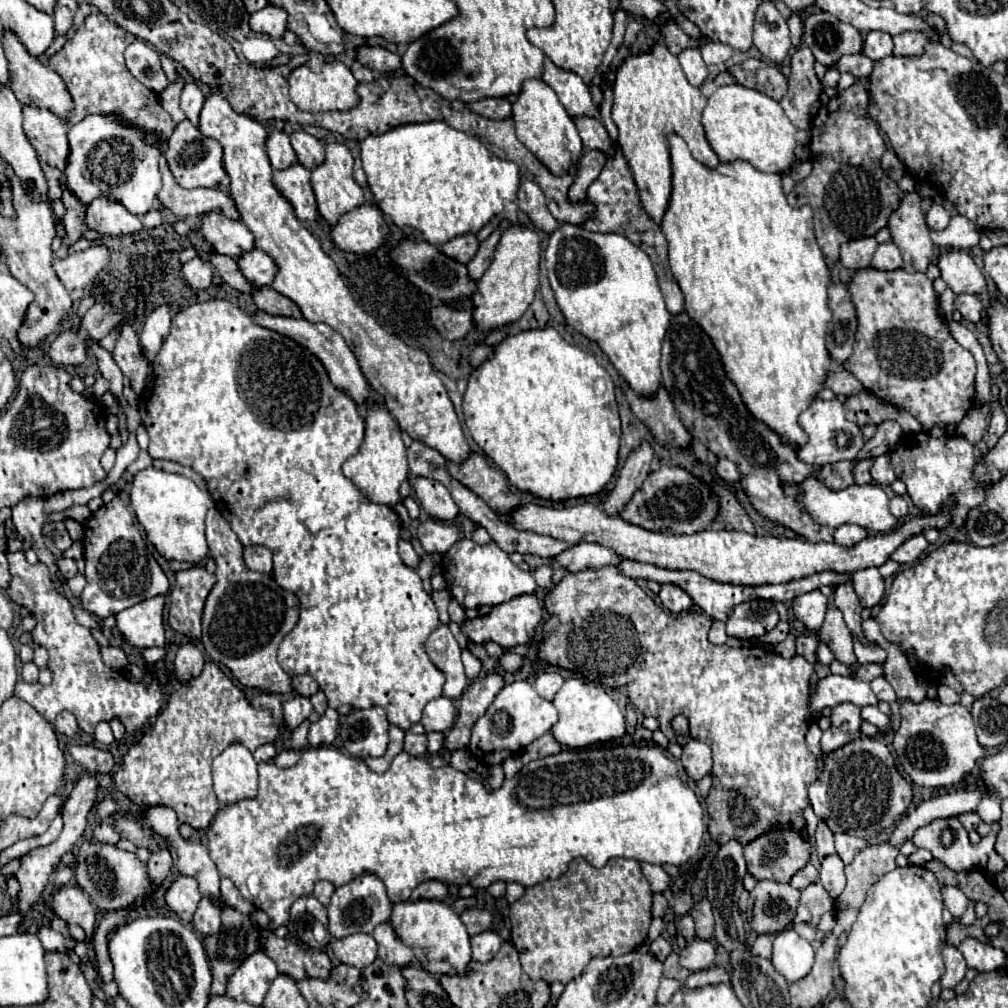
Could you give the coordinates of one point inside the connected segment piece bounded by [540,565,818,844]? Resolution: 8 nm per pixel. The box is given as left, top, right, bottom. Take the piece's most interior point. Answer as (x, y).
(751, 705)

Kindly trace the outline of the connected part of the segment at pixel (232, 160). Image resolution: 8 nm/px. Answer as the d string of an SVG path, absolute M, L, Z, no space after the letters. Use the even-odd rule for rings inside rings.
M212 90L212 96L204 102L198 128L204 136L218 140L224 148L224 170L230 178L230 196L240 212L240 222L244 222L244 226L254 234L256 248L266 252L278 268L272 288L290 298L308 322L324 322L346 340L348 348L360 362L366 380L384 396L386 408L412 440L420 440L422 444L438 450L450 462L462 464L470 456L470 446L428 354L424 350L410 348L400 338L388 334L354 302L334 260L322 252L318 240L302 226L288 200L274 188L272 166L264 148L268 136L264 126L250 116L234 112L224 94L220 90ZM416 422L426 422L430 432L426 436L418 436L414 432Z

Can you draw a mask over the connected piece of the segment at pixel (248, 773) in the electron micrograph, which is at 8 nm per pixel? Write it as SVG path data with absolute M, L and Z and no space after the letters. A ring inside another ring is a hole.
M230 744L212 762L214 792L218 802L234 804L252 798L258 790L258 764L242 744Z

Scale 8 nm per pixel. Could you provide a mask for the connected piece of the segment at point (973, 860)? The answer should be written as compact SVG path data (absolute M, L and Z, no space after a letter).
M944 818L944 820L934 820L928 826L922 826L916 830L916 836L912 836L912 842L916 848L926 848L932 852L932 856L940 862L944 862L948 868L956 870L956 872L964 872L964 870L982 870L986 868L988 862L988 854L994 848L996 842L996 834L1000 830L1000 822L991 824L991 832L983 837L979 844L970 844L968 840L968 832L964 830L964 826L960 824L958 818Z

